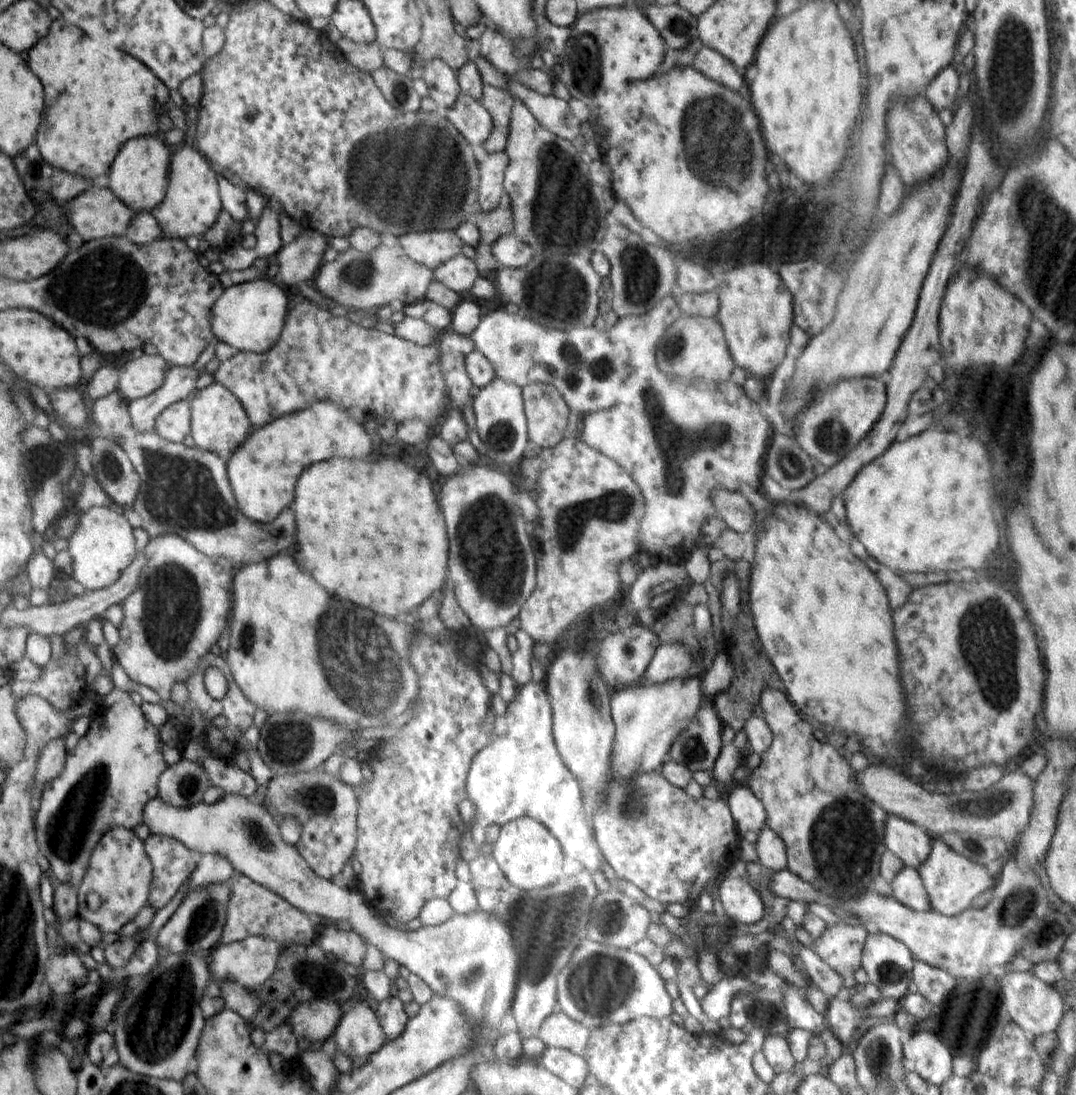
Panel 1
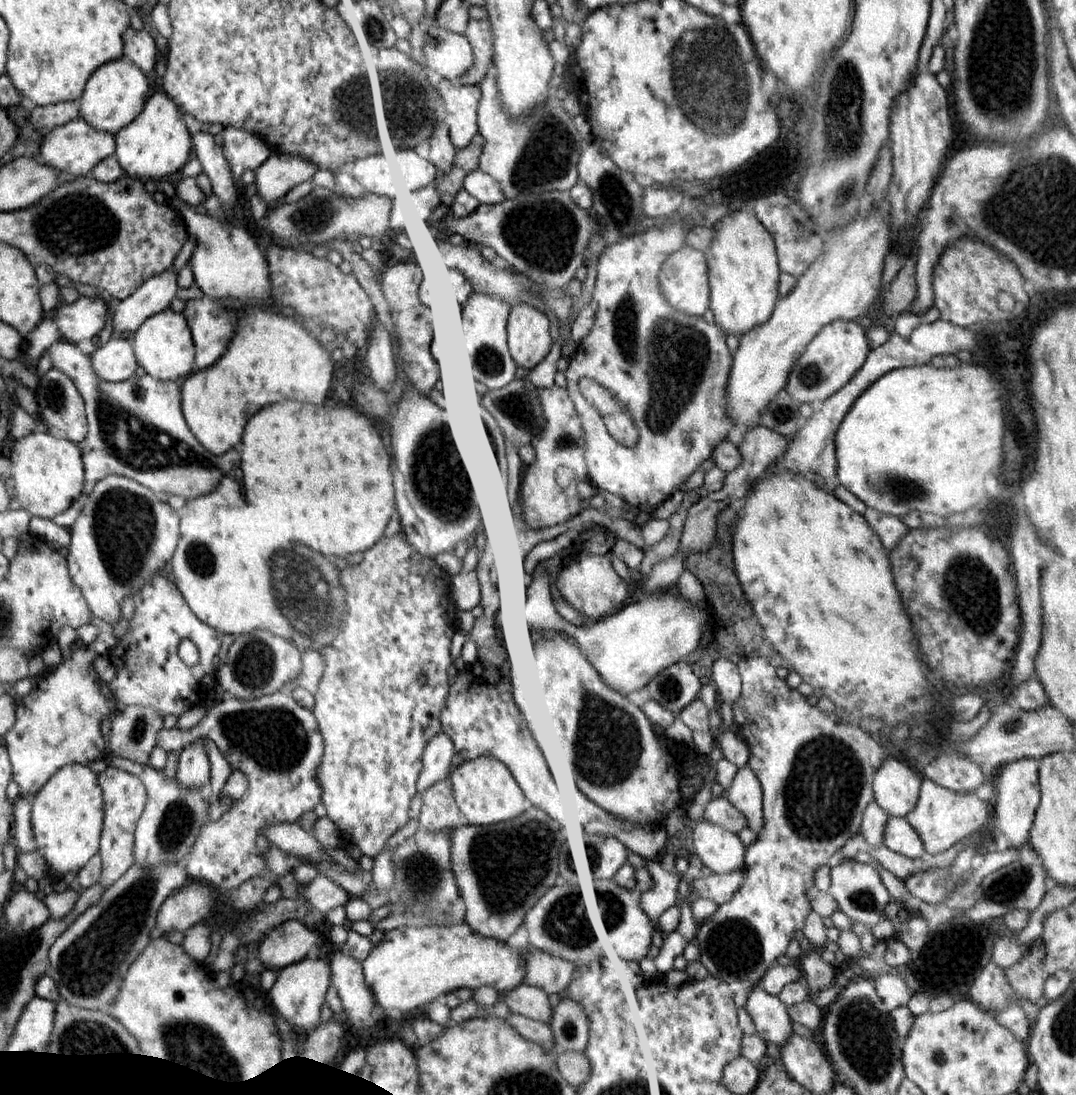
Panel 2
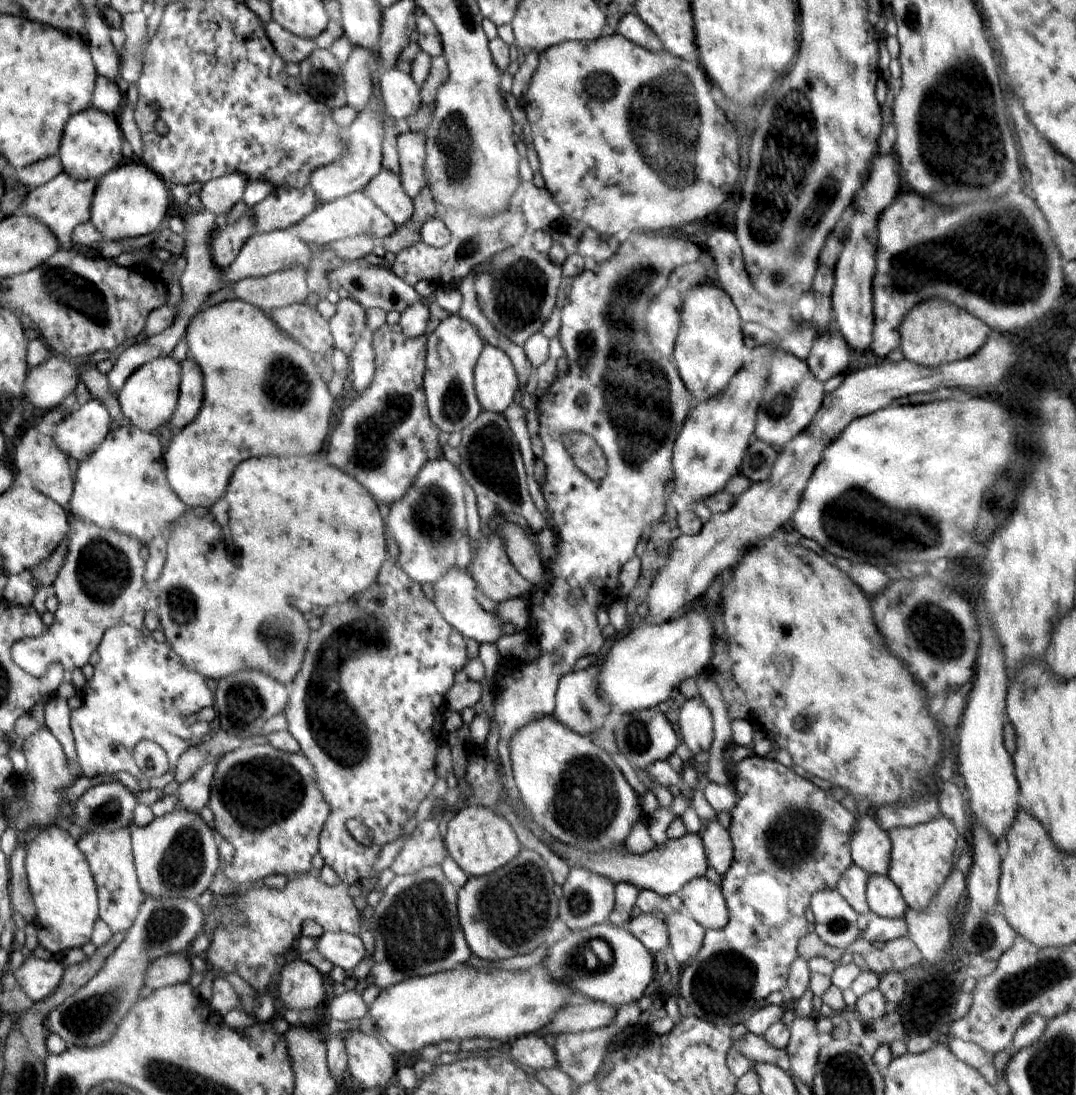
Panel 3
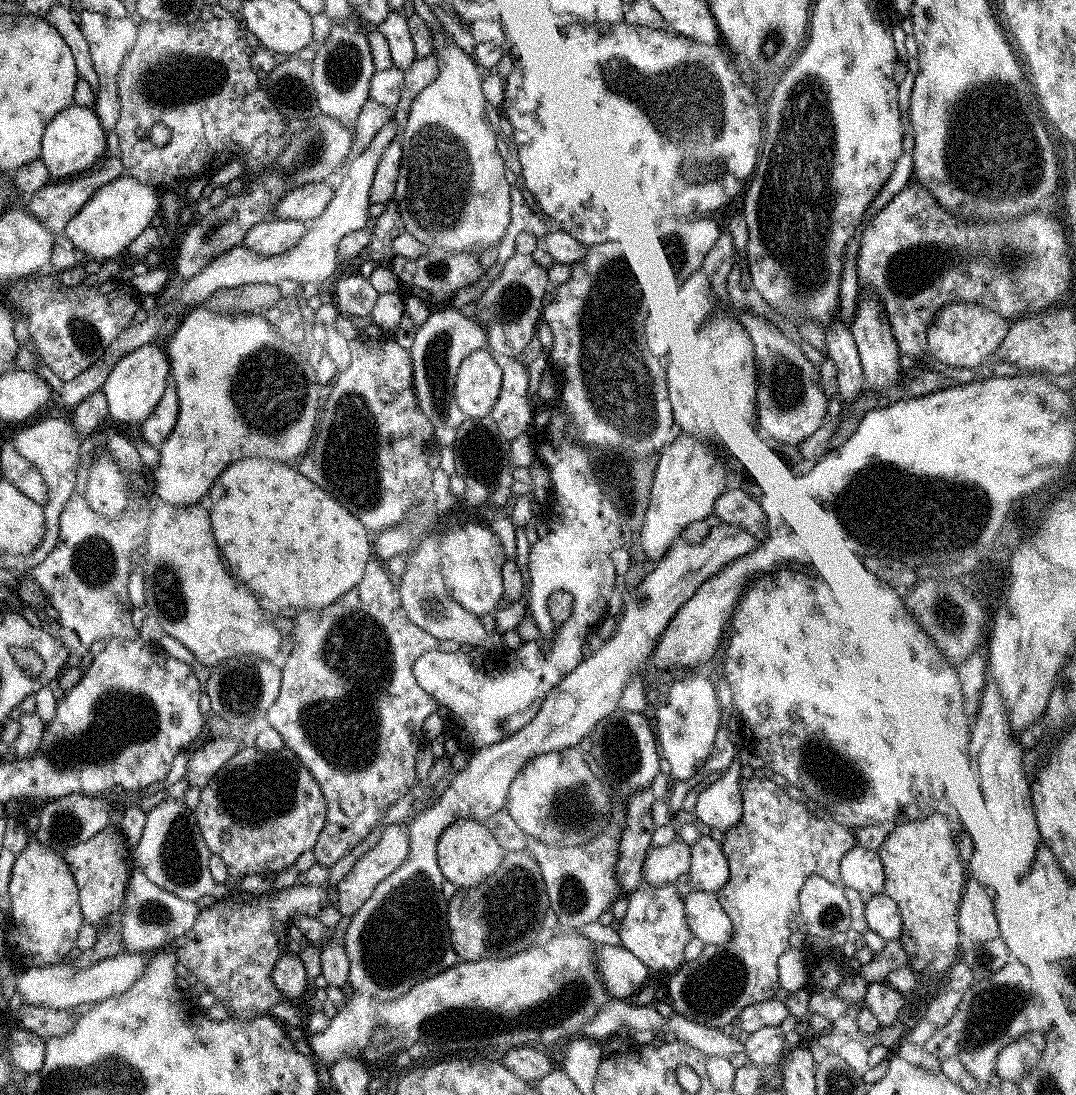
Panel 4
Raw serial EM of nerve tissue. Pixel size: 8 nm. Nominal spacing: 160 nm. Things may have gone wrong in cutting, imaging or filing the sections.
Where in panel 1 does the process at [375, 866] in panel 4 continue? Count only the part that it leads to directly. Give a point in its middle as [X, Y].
[485, 872]

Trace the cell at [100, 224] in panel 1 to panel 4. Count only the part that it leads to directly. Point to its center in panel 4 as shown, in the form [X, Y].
[56, 206]

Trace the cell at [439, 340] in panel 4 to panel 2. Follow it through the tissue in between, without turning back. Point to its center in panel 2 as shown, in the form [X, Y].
[484, 338]

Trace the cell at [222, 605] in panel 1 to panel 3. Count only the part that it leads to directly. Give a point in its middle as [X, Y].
[101, 586]

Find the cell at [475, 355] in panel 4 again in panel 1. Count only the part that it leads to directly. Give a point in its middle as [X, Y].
[546, 411]

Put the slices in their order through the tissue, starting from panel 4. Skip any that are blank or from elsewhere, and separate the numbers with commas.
4, 3, 2, 1

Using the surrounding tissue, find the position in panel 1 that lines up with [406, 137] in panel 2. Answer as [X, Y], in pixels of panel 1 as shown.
[430, 201]

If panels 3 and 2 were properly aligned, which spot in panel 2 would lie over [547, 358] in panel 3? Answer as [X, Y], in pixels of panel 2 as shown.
[584, 309]

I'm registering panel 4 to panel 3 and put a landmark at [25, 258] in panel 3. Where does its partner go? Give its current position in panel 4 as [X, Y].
[5, 269]

